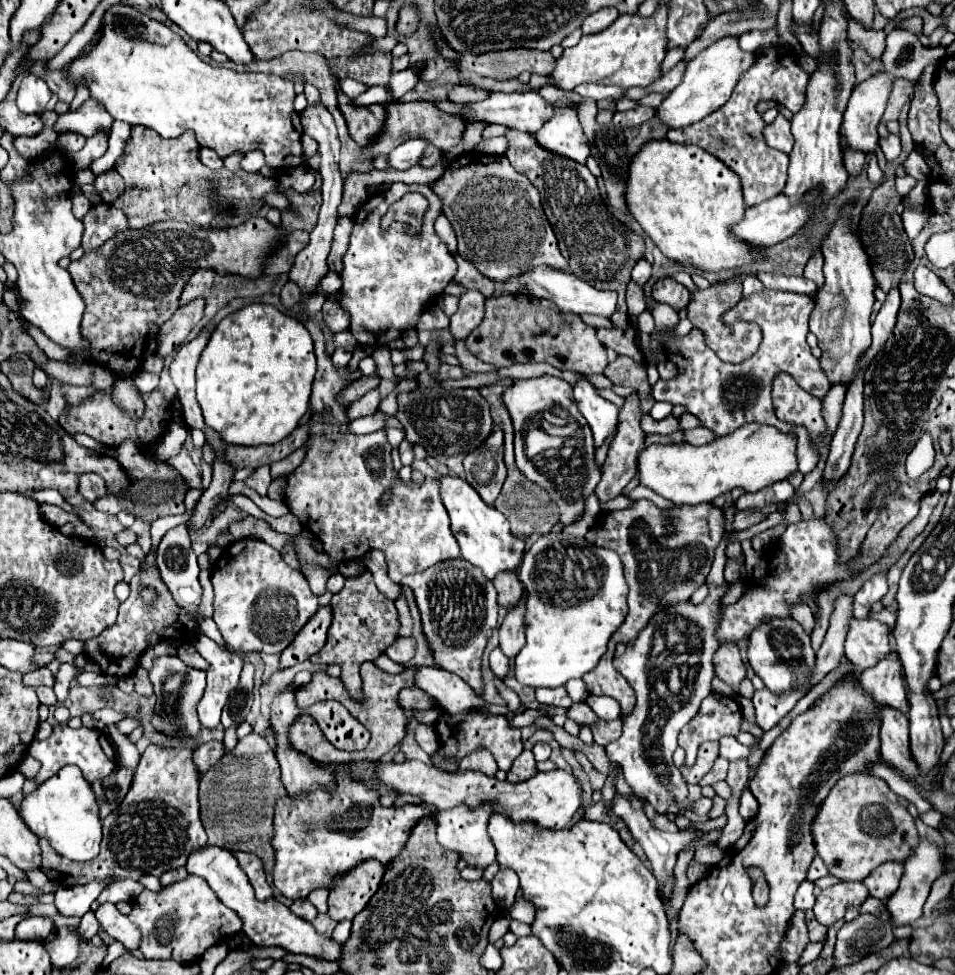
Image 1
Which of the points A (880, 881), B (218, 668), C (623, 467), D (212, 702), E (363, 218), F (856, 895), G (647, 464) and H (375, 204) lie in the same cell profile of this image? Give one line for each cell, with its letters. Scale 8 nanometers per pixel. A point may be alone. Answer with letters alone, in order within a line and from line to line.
A
B D
C
E H
F
G

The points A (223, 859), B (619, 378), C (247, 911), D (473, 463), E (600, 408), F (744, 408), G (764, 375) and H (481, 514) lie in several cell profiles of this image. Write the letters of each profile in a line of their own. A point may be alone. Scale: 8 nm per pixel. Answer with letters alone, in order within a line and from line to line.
A C
B
D
E
F G
H

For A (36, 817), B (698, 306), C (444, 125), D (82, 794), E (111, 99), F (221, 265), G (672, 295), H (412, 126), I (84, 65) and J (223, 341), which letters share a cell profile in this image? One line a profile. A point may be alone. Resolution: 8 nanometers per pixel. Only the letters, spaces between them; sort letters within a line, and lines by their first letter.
A D
B
C H
E I
F
G
J

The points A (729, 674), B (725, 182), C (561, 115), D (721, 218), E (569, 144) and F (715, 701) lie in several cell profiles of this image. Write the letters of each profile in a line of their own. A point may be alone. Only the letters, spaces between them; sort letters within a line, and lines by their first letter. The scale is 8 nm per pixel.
A
B D
C E
F

